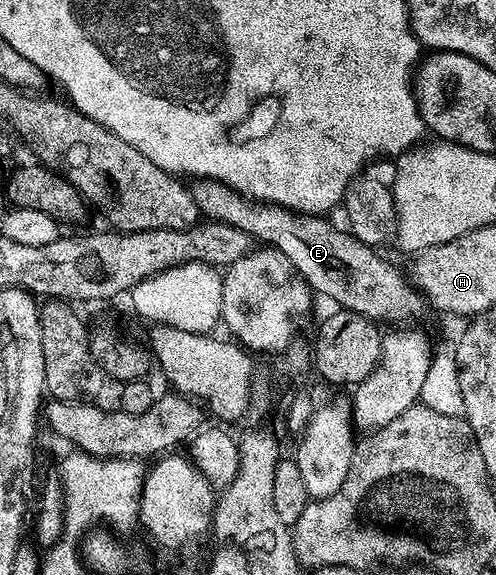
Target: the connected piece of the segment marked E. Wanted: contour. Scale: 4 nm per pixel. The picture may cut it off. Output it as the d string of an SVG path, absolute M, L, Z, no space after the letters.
M199 179L190 186L192 198L197 203L200 214L204 218L213 221L223 221L226 225L241 227L251 237L263 242L266 246L276 249L281 255L285 255L293 263L295 270L302 275L305 283L311 288L312 294L328 297L331 301L336 301L340 310L348 313L359 313L362 317L376 323L388 321L391 327L399 327L404 323L411 323L414 317L419 317L423 313L425 298L414 284L409 280L408 274L403 273L395 265L390 265L383 257L378 257L376 250L370 245L366 245L348 231L346 228L338 229L333 222L327 221L326 216L314 213L295 213L291 209L286 209L280 205L269 205L252 201L246 197L240 197L234 189L228 185L222 185L220 181L208 181Z

